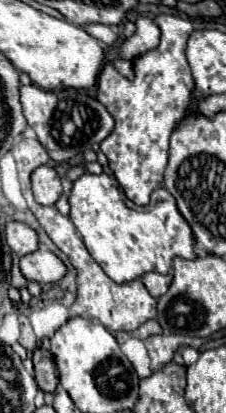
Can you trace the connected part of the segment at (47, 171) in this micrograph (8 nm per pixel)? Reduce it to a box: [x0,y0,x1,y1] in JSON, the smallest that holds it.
[31,165,63,205]

